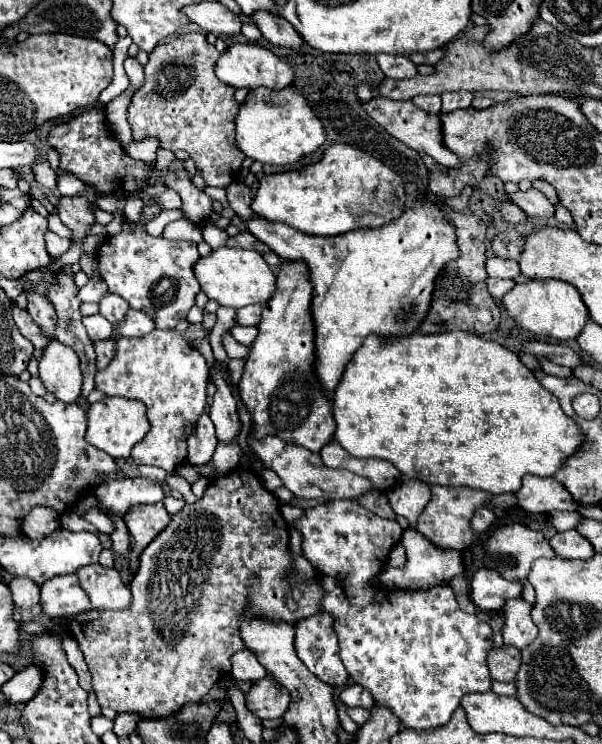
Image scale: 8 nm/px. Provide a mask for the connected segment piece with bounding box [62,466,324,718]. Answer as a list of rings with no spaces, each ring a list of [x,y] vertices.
[[[240,466],[234,468],[230,474],[220,476],[216,480],[212,480],[206,490],[204,496],[192,504],[184,504],[184,508],[172,516],[170,524],[166,526],[164,532],[160,532],[148,546],[146,550],[140,554],[140,568],[130,584],[132,590],[132,606],[128,610],[120,610],[120,612],[104,612],[104,610],[88,610],[82,612],[74,618],[68,618],[68,622],[62,622],[64,628],[68,632],[72,632],[74,640],[78,642],[80,652],[84,654],[84,660],[90,668],[92,680],[94,680],[94,692],[98,696],[98,702],[102,708],[112,708],[116,712],[138,712],[142,718],[160,718],[160,716],[170,716],[174,712],[178,712],[184,704],[188,702],[202,702],[202,698],[210,692],[210,688],[224,678],[224,674],[230,674],[232,664],[230,658],[232,654],[236,654],[236,650],[244,650],[244,642],[240,638],[240,614],[248,614],[254,618],[264,618],[270,622],[288,622],[288,624],[296,624],[308,616],[314,616],[322,610],[322,598],[324,598],[324,590],[322,584],[318,582],[318,578],[310,578],[310,580],[294,580],[294,556],[288,548],[288,538],[290,538],[290,526],[286,524],[286,520],[280,514],[280,502],[278,498],[268,492],[260,480],[258,474],[252,472],[250,466]]]

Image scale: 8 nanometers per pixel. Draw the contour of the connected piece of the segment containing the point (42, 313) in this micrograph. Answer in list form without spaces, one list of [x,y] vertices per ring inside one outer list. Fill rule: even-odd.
[[[28,288],[26,290],[26,298],[28,298],[28,314],[40,324],[40,328],[46,332],[46,334],[54,334],[54,328],[56,328],[56,312],[52,308],[52,304],[40,294],[36,292],[34,288]]]

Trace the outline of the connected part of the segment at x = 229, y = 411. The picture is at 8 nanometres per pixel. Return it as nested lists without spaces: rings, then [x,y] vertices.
[[[214,362],[210,368],[210,380],[216,384],[216,394],[208,414],[216,426],[218,440],[226,442],[226,440],[232,440],[240,430],[240,420],[236,414],[236,398],[232,396],[232,390],[218,362]]]

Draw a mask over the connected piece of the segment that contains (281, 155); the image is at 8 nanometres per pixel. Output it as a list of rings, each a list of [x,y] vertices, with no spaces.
[[[294,84],[282,90],[250,90],[244,104],[236,114],[236,142],[238,148],[252,160],[262,164],[288,166],[298,162],[302,156],[318,150],[326,140],[326,132],[318,116],[312,114],[310,104]]]

